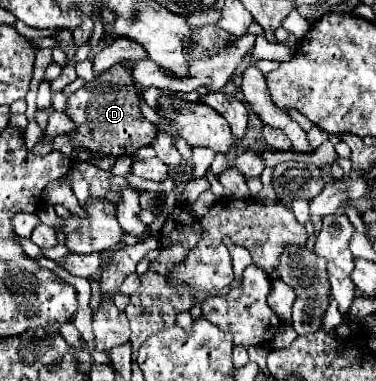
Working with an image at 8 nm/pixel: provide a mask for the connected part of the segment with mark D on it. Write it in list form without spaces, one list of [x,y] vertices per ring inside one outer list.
[[[116,63],[112,69],[104,71],[102,75],[98,75],[94,79],[94,83],[88,83],[84,87],[80,87],[76,93],[72,93],[68,99],[66,99],[66,115],[74,121],[76,125],[76,131],[74,133],[68,133],[70,135],[70,143],[74,149],[88,149],[88,151],[98,151],[100,155],[112,155],[112,157],[118,157],[118,155],[134,155],[140,147],[144,145],[150,145],[156,137],[156,127],[154,123],[146,121],[138,109],[138,95],[136,95],[136,87],[132,85],[132,77],[128,73],[128,69],[122,65],[122,63]]]

